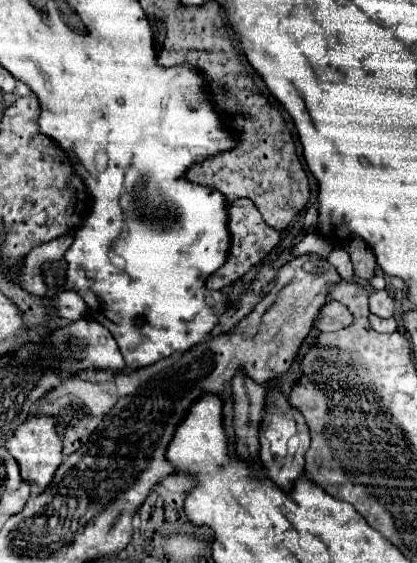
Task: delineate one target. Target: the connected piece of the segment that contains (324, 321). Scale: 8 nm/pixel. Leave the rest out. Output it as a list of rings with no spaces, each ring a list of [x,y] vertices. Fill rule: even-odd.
[[[327,302],[327,306],[321,308],[317,320],[315,320],[315,328],[319,332],[331,332],[331,330],[339,330],[351,324],[351,312],[347,310],[347,306],[343,306],[341,302]]]

